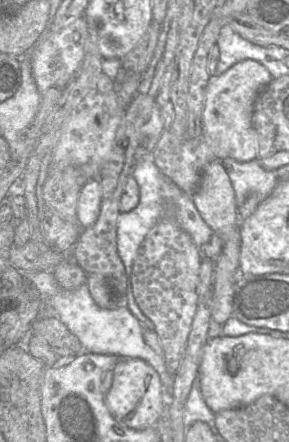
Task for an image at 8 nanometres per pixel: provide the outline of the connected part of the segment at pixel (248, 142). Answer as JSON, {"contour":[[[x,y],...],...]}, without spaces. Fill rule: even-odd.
{"contour":[[[253,59],[242,60],[223,74],[211,76],[203,110],[203,135],[216,159],[233,158],[239,162],[258,159],[257,134],[252,119],[253,104],[258,92],[272,79],[268,69]]]}

